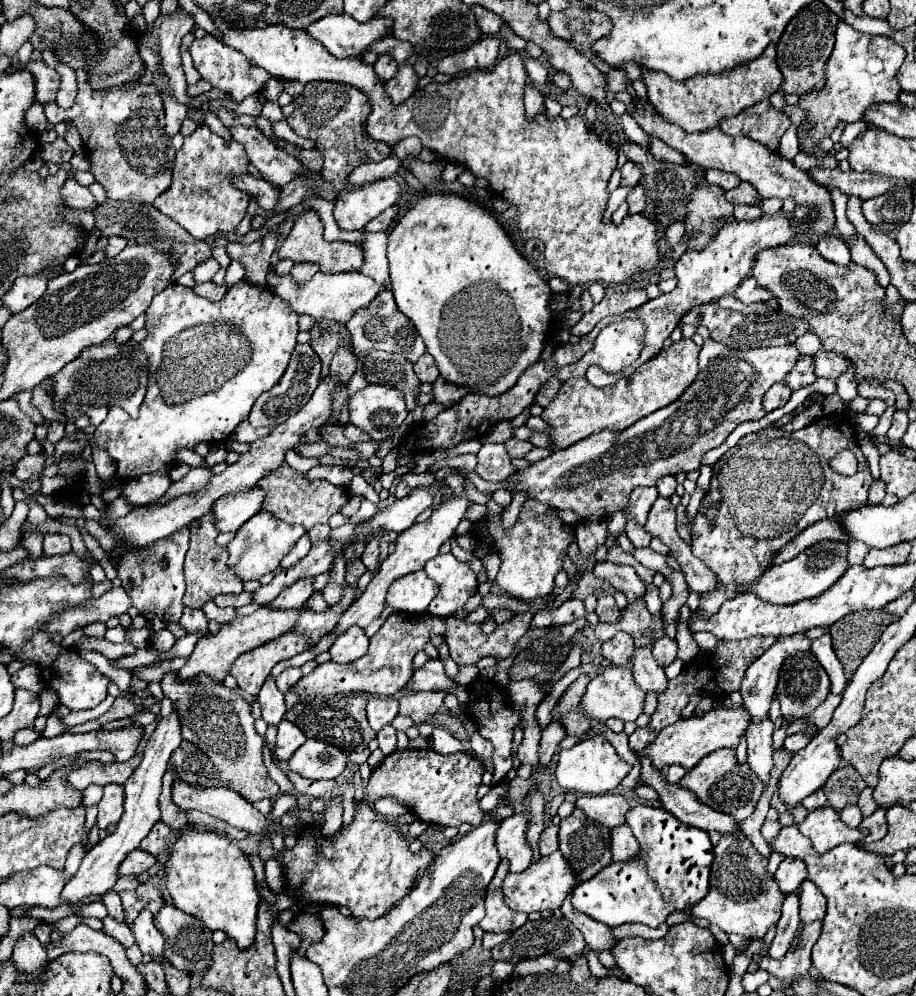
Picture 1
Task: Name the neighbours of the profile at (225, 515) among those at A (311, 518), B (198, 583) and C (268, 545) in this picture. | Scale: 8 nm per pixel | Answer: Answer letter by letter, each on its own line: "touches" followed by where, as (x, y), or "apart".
A: touches (265, 495)
B: touches (215, 521)
C: touches (248, 519)

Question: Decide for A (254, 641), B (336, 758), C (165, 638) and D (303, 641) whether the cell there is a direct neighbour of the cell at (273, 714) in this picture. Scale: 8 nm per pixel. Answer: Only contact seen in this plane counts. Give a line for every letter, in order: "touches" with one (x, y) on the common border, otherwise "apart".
A: apart
B: apart
C: apart
D: touches (262, 685)

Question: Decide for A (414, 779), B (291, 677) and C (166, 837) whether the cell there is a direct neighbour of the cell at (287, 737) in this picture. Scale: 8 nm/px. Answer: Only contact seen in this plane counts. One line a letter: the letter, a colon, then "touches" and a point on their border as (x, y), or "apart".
A: apart
B: apart
C: apart

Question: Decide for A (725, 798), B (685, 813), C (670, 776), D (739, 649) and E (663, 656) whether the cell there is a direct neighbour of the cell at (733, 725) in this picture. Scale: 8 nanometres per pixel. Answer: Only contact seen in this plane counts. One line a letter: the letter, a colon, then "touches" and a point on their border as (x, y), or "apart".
A: touches (711, 752)
B: touches (651, 763)
C: touches (675, 765)
D: touches (670, 724)
E: apart

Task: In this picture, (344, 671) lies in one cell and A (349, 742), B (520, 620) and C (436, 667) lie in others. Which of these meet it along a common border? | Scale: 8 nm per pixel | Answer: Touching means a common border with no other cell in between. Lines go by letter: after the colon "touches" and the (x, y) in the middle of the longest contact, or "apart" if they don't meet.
A: touches (332, 694)
B: touches (447, 627)
C: touches (409, 680)

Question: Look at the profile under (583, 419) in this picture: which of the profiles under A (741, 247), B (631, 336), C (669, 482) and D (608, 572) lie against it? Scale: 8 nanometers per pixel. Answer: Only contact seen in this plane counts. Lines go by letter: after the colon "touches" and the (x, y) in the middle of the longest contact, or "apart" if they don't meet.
A: touches (623, 376)
B: touches (574, 377)
C: apart
D: apart

